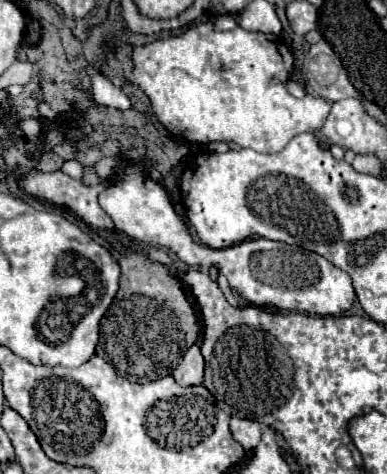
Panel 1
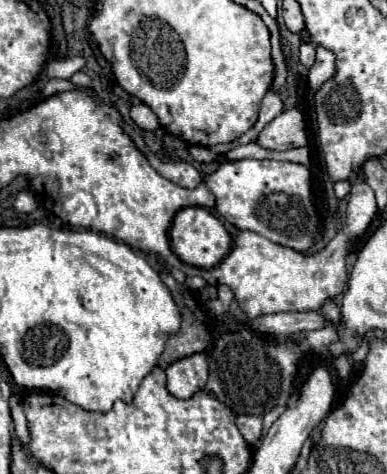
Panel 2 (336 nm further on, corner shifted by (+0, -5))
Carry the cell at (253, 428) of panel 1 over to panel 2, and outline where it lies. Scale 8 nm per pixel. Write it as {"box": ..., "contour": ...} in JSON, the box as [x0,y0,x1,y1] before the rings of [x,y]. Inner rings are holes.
{"box":[235,414,263,446],"contour":[[[241,414],[241,416],[235,418],[235,422],[237,422],[237,428],[239,428],[241,436],[247,440],[247,444],[255,446],[259,442],[259,438],[261,438],[261,432],[263,432],[261,418],[259,416],[245,416],[245,414]]]}

